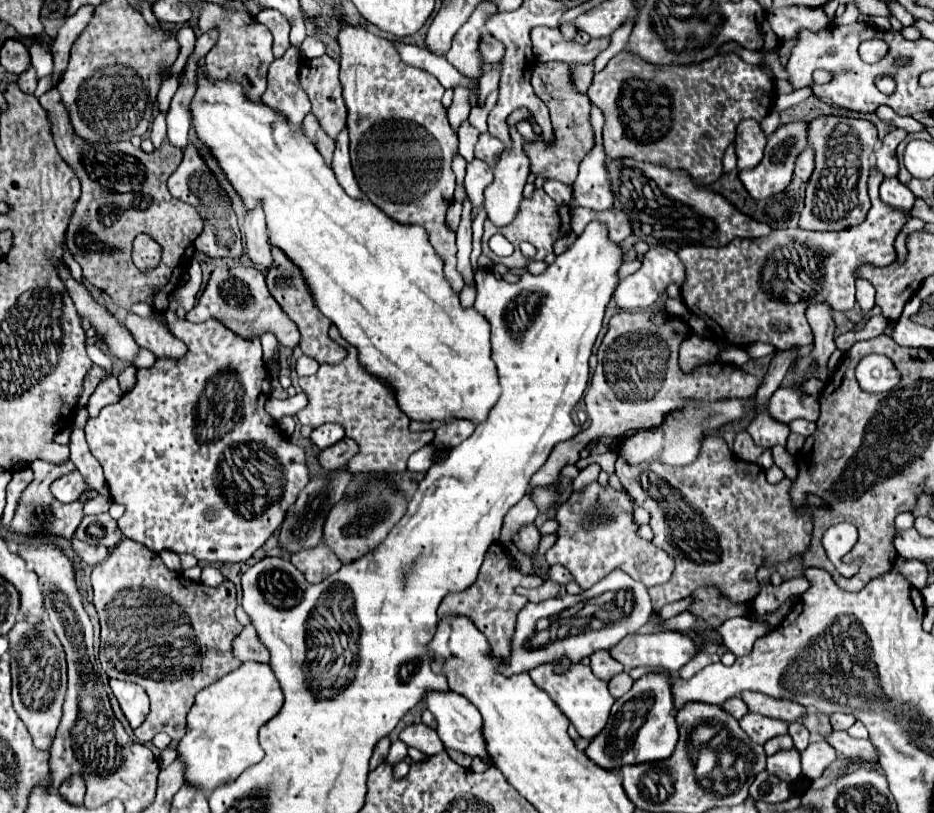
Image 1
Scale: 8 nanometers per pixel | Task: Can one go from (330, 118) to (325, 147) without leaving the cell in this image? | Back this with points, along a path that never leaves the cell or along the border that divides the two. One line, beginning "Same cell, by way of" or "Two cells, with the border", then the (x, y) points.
Two cells, with the border (312, 112), (317, 116), (317, 119), (320, 121), (321, 127), (335, 140)

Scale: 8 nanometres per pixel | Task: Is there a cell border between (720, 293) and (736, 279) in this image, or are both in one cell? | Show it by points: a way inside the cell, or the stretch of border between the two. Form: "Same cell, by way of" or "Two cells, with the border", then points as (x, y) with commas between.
Same cell, by way of (721, 289)

